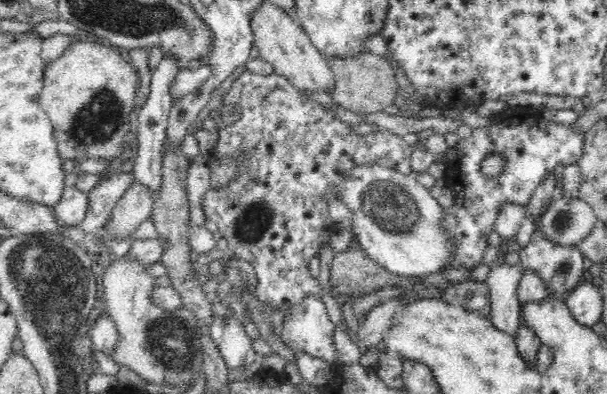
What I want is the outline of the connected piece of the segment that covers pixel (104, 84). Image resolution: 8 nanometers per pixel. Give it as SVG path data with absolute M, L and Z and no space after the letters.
M88 40L72 43L61 57L49 63L38 102L53 124L53 136L56 137L58 153L64 162L76 164L86 159L103 159L109 162L121 157L126 148L124 139L129 133L129 115L134 107L139 80L137 69L125 53Z

